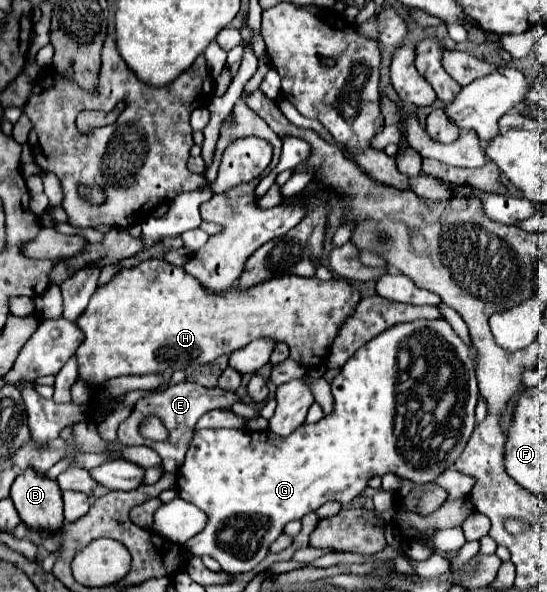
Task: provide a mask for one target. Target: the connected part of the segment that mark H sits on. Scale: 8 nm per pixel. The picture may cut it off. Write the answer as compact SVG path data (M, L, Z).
M149 259L135 267L123 269L107 285L99 287L93 293L85 313L77 319L77 325L85 333L85 341L75 353L79 363L79 379L87 385L101 385L107 379L121 375L165 375L167 371L193 371L201 365L213 363L221 355L231 355L235 349L241 349L257 337L285 341L291 349L291 357L301 367L315 369L325 363L341 321L353 313L359 299L359 293L345 279L321 281L317 277L305 279L297 275L273 277L249 289L233 285L225 293L211 293L195 277L185 273L183 267Z

